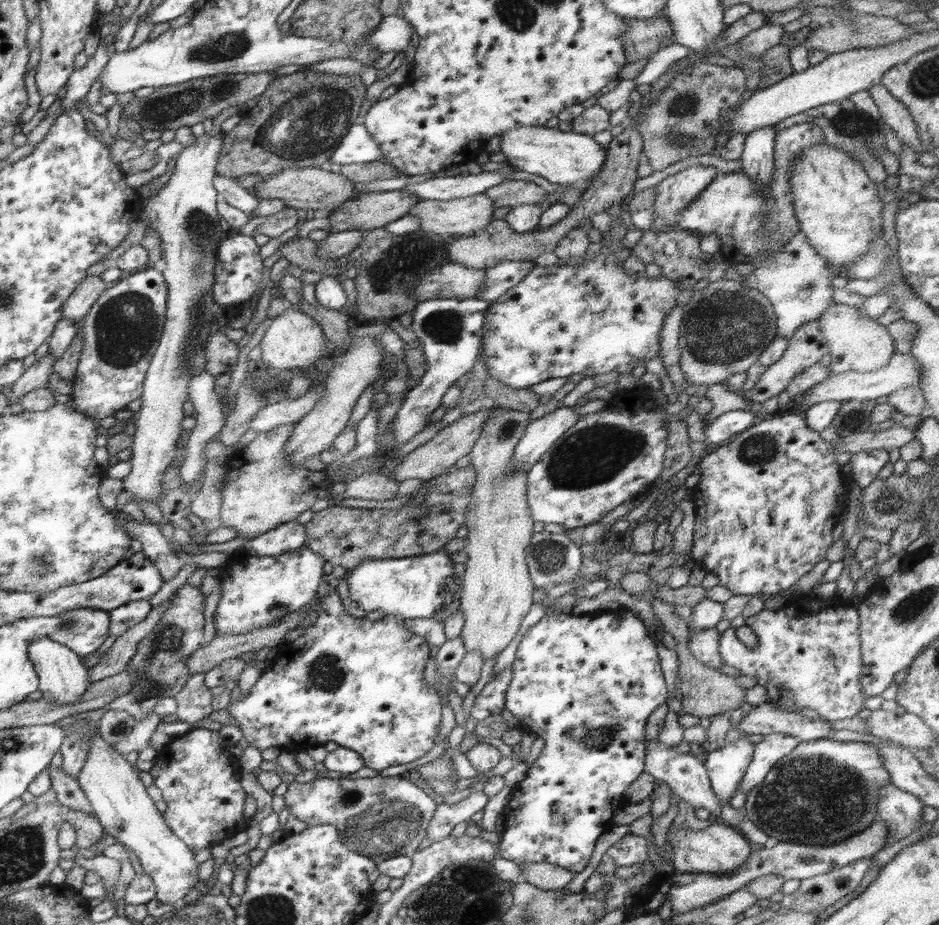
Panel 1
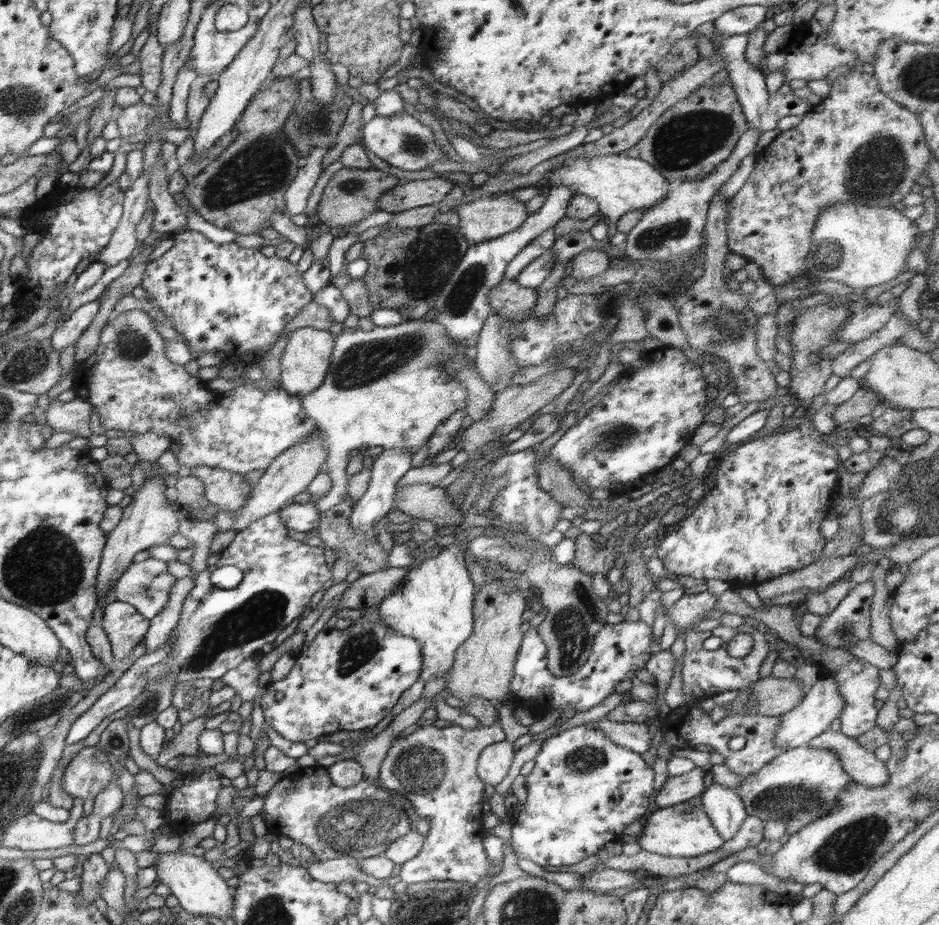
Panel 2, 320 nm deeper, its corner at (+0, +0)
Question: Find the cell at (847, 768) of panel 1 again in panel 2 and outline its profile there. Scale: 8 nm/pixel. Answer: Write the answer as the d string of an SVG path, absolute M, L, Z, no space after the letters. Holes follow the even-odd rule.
M804 746L784 750L769 760L759 771L743 779L737 792L748 816L756 816L762 821L785 821L788 823L786 834L792 835L814 820L828 816L834 810L840 792L850 784L852 778L842 768L835 752Z

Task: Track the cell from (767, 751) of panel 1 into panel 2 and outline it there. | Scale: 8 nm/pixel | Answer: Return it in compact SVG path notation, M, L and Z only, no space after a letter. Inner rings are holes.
M819 677L794 710L778 716L781 724L775 732L773 745L782 750L807 746L811 738L816 738L830 729L830 724L839 718L844 705L845 700L840 694L837 680L834 677Z

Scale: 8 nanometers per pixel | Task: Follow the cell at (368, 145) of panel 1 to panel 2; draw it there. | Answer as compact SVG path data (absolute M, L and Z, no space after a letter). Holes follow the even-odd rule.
M398 113L396 116L376 116L363 126L361 138L366 148L396 168L418 172L426 165L431 166L445 158L444 150L434 143L434 132L424 126L416 116L410 113Z

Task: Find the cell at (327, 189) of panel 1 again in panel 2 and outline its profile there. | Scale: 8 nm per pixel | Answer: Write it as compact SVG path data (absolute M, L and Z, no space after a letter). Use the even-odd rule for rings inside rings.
M376 167L348 168L338 170L324 189L322 199L317 207L321 222L328 229L338 232L342 226L354 226L367 216L372 216L379 210L377 200L395 186L401 184L398 177L380 171Z

